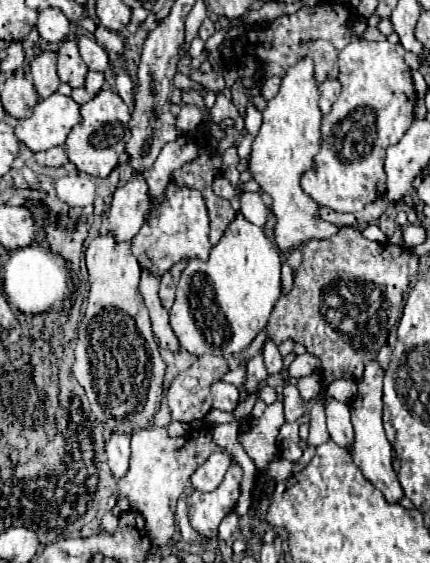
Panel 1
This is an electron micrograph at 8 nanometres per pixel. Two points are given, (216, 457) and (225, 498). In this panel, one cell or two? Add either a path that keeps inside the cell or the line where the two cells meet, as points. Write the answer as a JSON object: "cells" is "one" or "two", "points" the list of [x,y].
{"cells":"two","points":[[193,489],[207,493],[218,488],[233,462]]}

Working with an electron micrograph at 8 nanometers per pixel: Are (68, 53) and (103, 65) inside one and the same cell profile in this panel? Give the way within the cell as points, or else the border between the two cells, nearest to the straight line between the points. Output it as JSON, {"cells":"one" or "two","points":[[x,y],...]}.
{"cells":"two","points":[[76,41],[79,47],[81,58],[83,59],[83,62],[87,64],[90,71]]}

